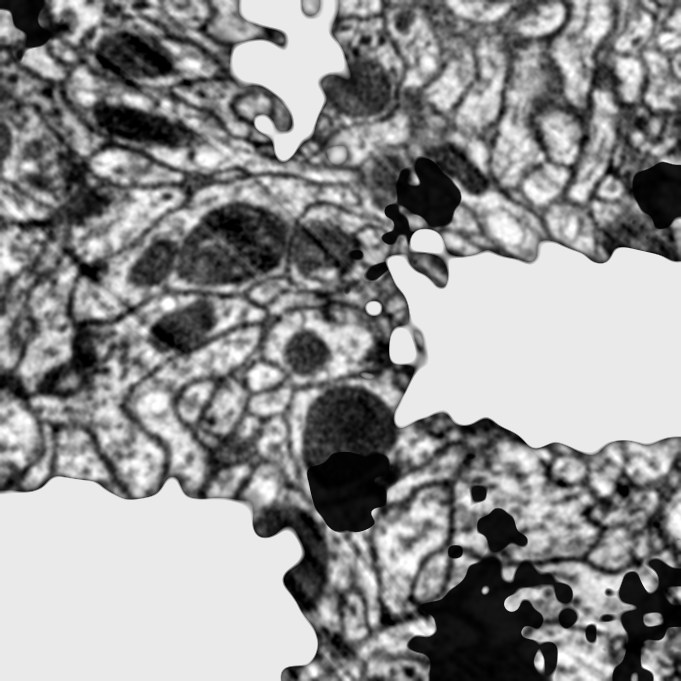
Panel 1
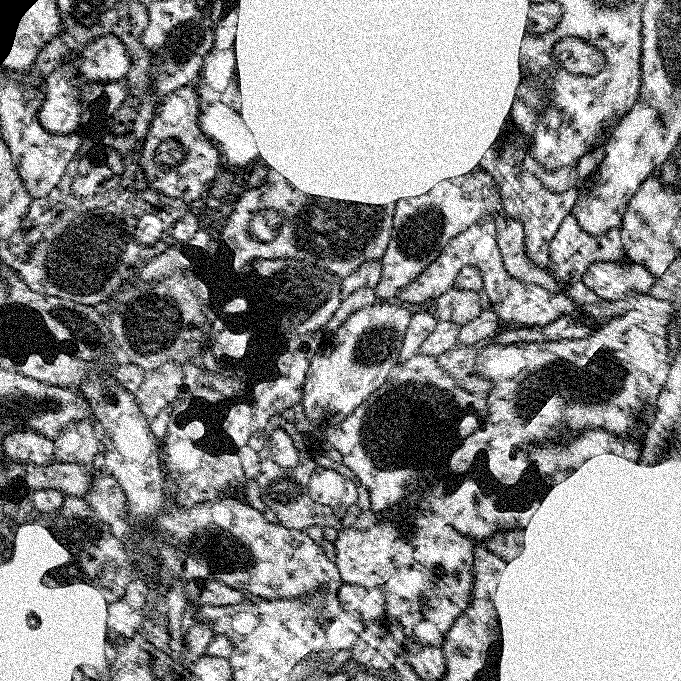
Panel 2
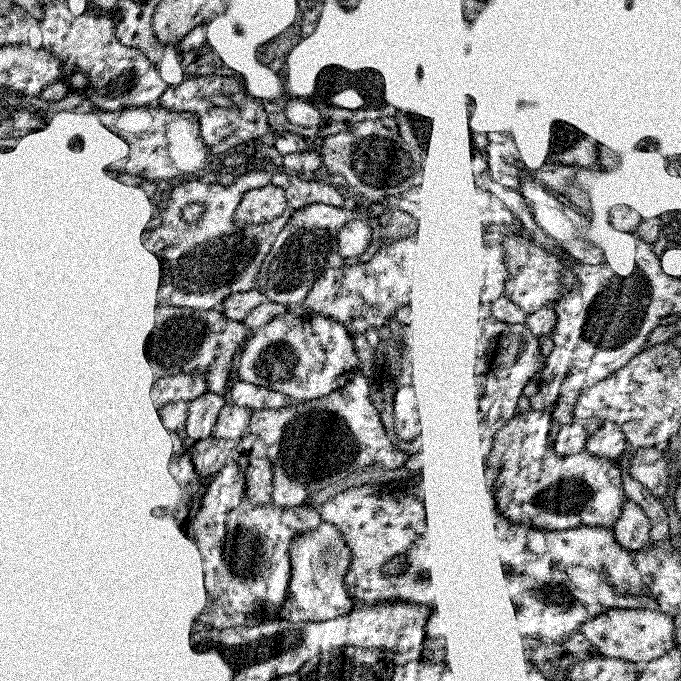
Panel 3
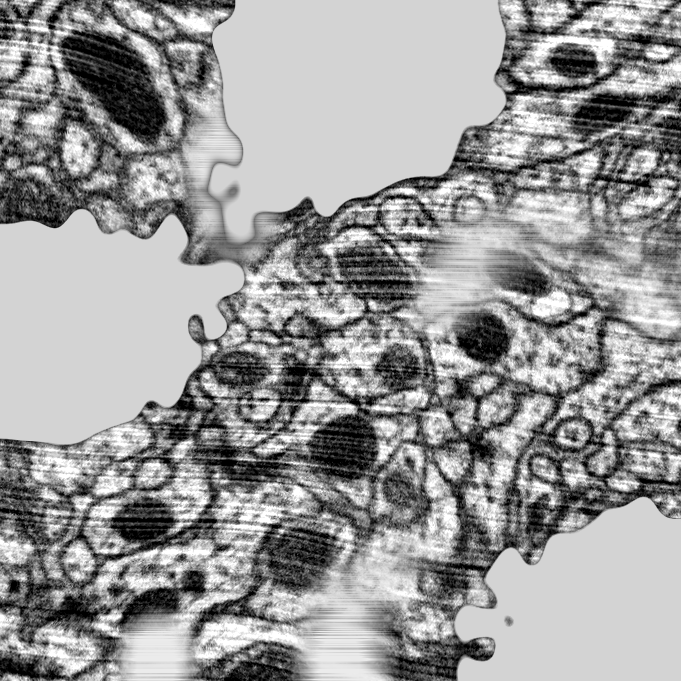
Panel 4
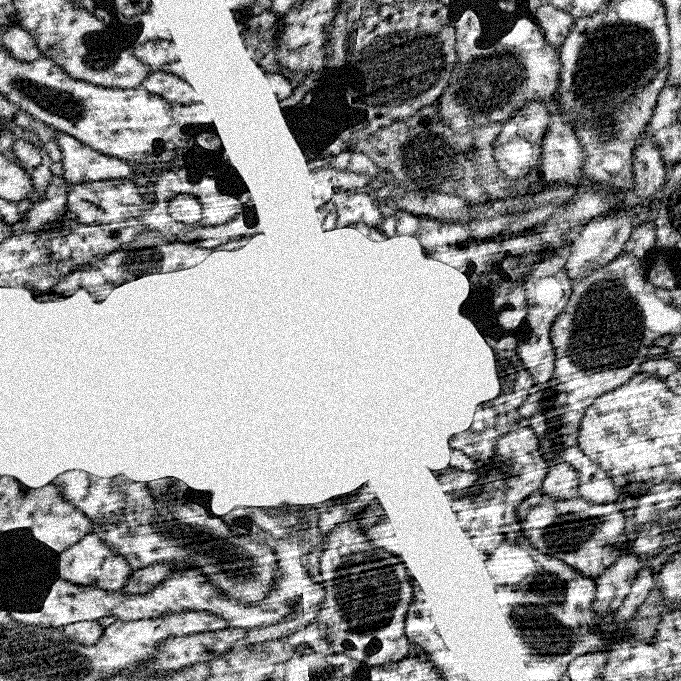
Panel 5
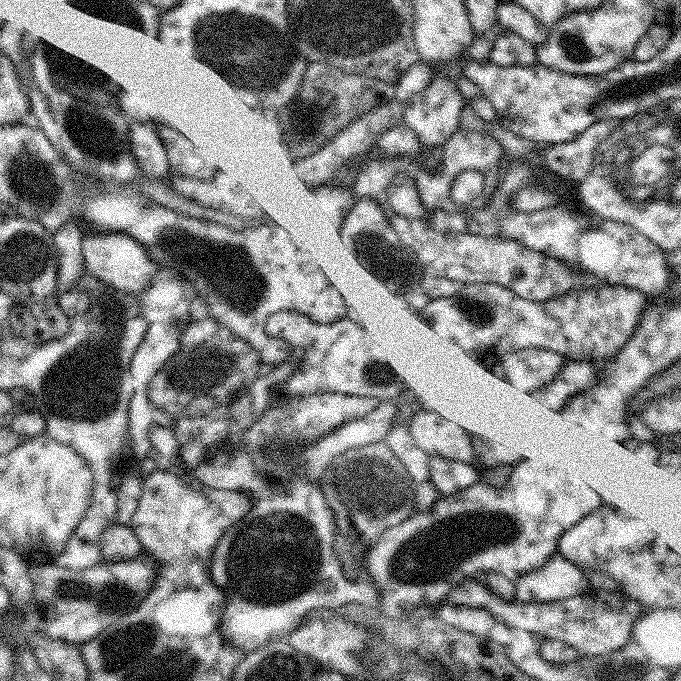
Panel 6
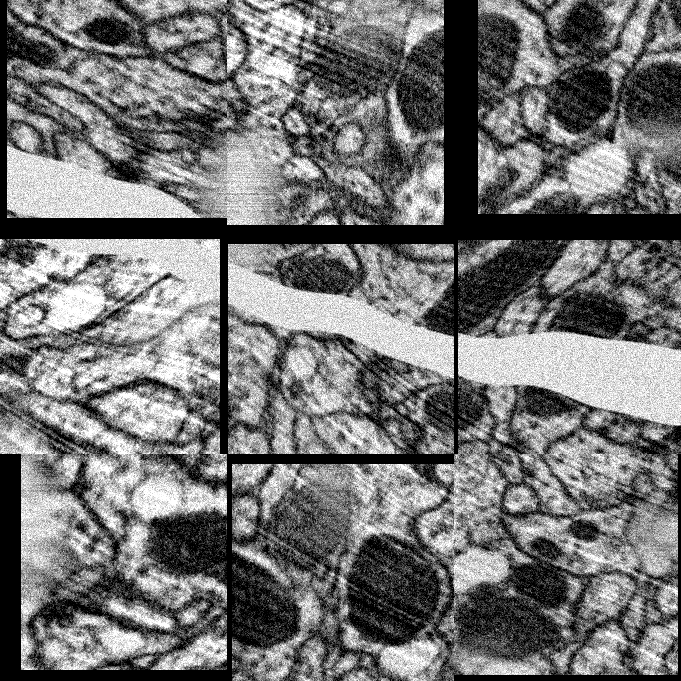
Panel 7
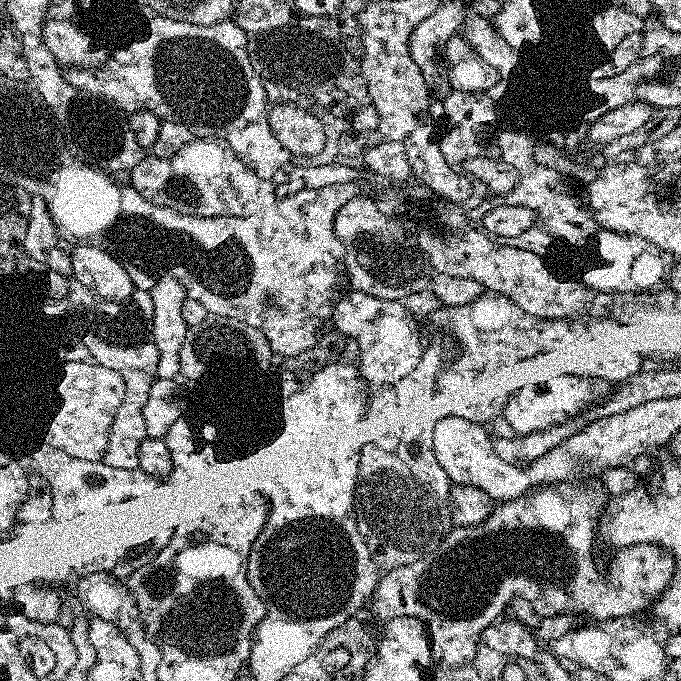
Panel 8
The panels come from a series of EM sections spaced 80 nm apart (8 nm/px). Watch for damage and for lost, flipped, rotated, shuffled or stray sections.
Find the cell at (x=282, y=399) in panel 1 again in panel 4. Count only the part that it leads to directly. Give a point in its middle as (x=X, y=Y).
(x=438, y=425)

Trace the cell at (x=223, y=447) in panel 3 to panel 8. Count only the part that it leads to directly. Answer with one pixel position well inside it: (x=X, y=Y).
(x=469, y=506)

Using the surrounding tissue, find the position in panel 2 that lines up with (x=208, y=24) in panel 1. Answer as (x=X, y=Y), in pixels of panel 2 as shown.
(x=111, y=74)

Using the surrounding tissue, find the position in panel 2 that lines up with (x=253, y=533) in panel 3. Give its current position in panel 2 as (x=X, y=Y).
(x=534, y=398)

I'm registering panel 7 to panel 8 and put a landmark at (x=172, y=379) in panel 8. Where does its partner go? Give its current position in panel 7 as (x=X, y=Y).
(x=501, y=444)

